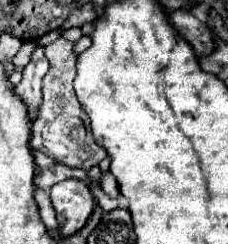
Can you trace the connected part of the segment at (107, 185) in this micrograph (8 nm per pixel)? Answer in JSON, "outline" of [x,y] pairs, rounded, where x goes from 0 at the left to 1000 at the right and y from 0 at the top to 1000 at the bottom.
{"outline":[[[482,701],[461,705],[443,721],[443,770],[465,799],[487,811],[509,811],[526,799],[526,779],[500,721]]]}

